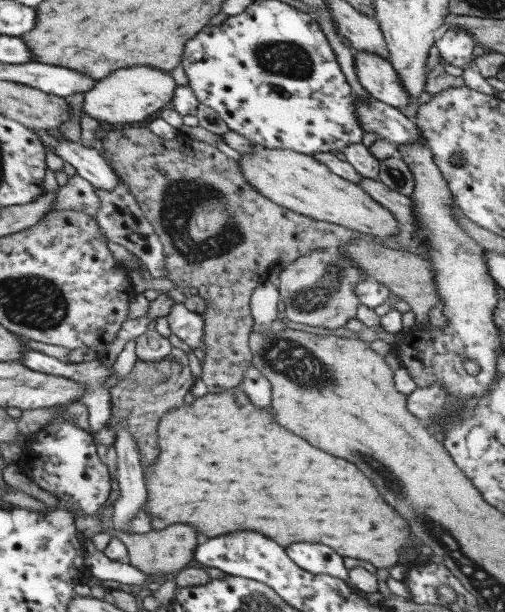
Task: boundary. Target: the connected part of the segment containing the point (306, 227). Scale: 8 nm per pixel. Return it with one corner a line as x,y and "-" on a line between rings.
149,127
113,128
104,139
98,141
98,147
101,148
101,156
105,154
108,164
115,168
116,176
136,197
144,216
161,239
166,256
167,278
173,281
178,290
198,289
199,296
207,302
202,314
206,355
201,377
209,393
240,387
246,370
252,365
248,340
254,327
254,318
250,299
255,288
268,280
271,266
281,262
289,264
318,248
341,247
353,239
365,238
363,233
302,216
264,198
247,182
235,160
217,147
189,135
179,133
176,138
165,140
153,134

